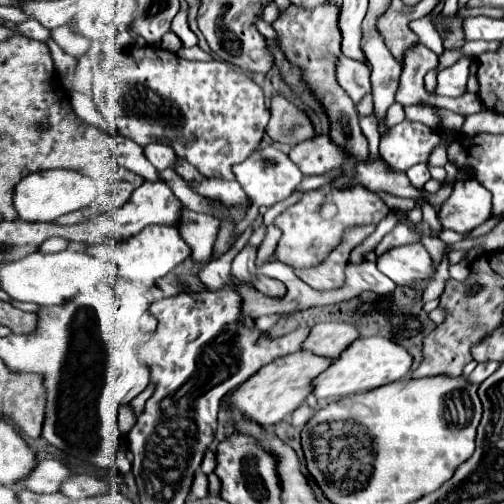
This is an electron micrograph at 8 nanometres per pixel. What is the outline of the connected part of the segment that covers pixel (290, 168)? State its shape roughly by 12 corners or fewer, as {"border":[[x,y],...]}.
{"border":[[276,147],[234,167],[256,207],[284,201],[304,179]]}

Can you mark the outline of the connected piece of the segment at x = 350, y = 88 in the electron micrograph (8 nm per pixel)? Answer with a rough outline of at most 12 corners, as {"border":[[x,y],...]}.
{"border":[[346,55],[336,79],[354,103],[370,91],[370,67]]}

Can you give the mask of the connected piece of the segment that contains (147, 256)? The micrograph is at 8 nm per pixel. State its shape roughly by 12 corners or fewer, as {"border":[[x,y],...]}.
{"border":[[174,227],[82,245],[114,261],[118,279],[152,285],[190,257]]}

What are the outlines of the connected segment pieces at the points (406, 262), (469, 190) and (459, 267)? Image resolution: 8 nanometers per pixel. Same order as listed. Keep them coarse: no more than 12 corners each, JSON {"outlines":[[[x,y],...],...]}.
{"outlines":[[[422,243],[382,253],[376,267],[396,285],[430,275]],[[458,181],[438,207],[442,229],[466,233],[490,217],[490,191]],[[469,263],[451,265],[451,278],[463,282],[469,274]]]}

